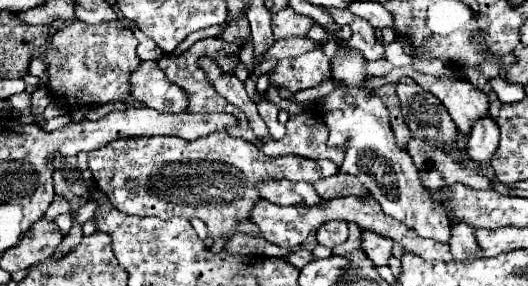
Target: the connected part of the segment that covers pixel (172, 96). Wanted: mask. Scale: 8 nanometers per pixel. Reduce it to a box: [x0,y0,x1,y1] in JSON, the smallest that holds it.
[130,61,188,113]

